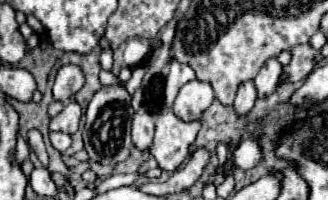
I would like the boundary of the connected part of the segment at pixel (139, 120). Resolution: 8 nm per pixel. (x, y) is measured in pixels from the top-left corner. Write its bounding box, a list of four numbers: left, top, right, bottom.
[132,111,154,149]

